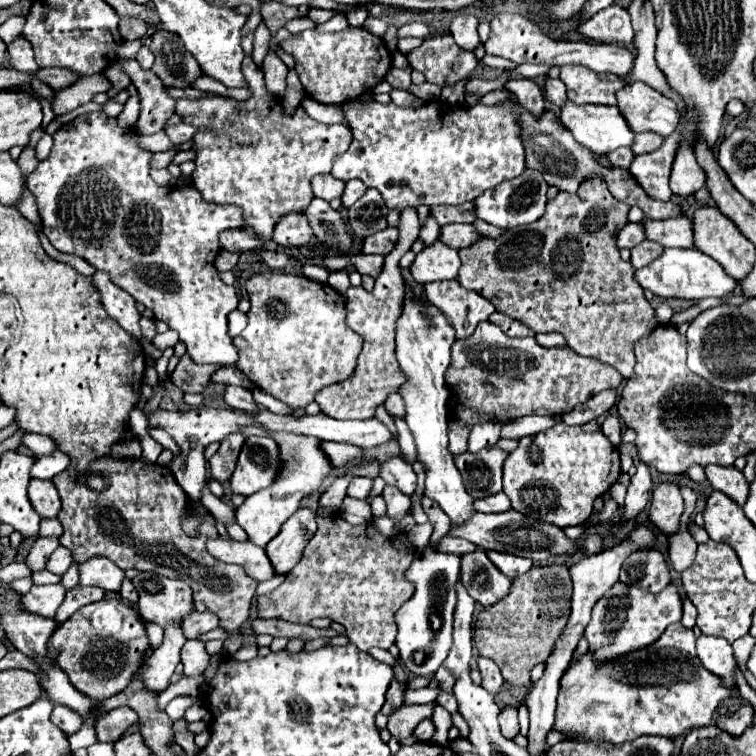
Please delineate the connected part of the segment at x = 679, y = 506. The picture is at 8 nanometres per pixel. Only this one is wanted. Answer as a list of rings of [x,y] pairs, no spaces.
[[[663,481],[653,489],[651,507],[649,507],[649,521],[651,525],[663,533],[675,533],[679,527],[679,517],[683,513],[683,497],[675,483]]]

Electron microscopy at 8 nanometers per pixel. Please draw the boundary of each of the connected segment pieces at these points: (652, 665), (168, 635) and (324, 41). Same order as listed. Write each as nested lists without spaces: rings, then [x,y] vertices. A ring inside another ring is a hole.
[[[673,623],[665,629],[663,637],[645,649],[629,653],[627,657],[619,657],[619,661],[611,665],[593,665],[591,655],[583,655],[567,673],[561,677],[561,691],[557,697],[557,715],[553,729],[567,733],[571,739],[585,741],[609,741],[609,743],[625,743],[633,741],[641,735],[663,735],[677,737],[687,733],[689,729],[711,725],[717,707],[731,699],[735,689],[725,687],[719,677],[703,669],[701,661],[695,655],[693,631],[683,627],[681,623]]]
[[[181,627],[165,629],[165,641],[159,649],[149,655],[147,667],[141,673],[141,681],[145,689],[153,693],[161,693],[169,687],[171,675],[179,663],[179,651],[187,639],[183,637]]]
[[[347,27],[339,33],[317,33],[309,29],[283,41],[281,47],[293,55],[295,71],[305,93],[325,105],[345,105],[353,101],[381,83],[391,69],[391,55],[385,41],[363,27]]]

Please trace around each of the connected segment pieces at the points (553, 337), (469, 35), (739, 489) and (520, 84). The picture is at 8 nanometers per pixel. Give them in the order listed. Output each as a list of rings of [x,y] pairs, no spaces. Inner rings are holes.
[[[537,333],[535,335],[537,343],[543,347],[557,347],[557,345],[565,345],[565,339],[559,333]]]
[[[457,15],[451,21],[451,35],[461,49],[473,51],[481,43],[479,35],[477,35],[477,25],[479,25],[479,21],[473,15]]]
[[[709,463],[705,465],[705,475],[713,489],[727,493],[733,501],[743,505],[743,501],[747,499],[747,481],[739,469],[735,469],[733,465],[723,467],[723,465]]]
[[[511,79],[505,89],[515,93],[517,99],[531,109],[531,113],[541,113],[545,109],[545,95],[533,79]]]

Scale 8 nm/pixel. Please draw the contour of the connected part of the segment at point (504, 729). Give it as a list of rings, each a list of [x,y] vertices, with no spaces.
[[[505,705],[501,709],[499,725],[501,725],[501,733],[507,739],[513,739],[519,733],[519,721],[517,721],[517,707],[515,705]]]

